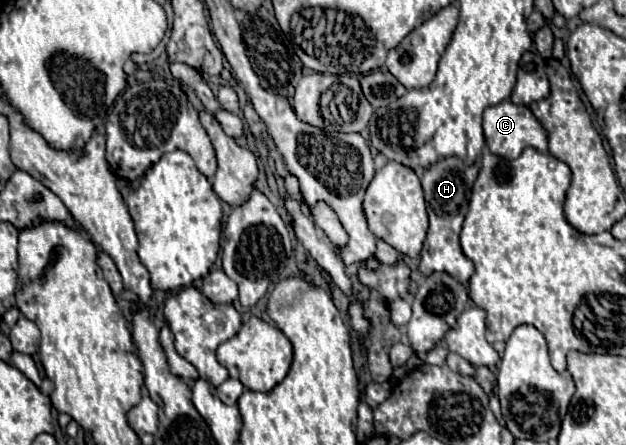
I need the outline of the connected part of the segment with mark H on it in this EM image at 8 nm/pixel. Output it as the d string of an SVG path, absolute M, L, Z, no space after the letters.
M457 157L443 159L443 161L431 165L423 173L421 185L425 191L427 213L429 213L429 231L427 231L427 239L425 239L425 245L421 251L421 263L419 263L419 271L423 275L429 275L433 271L445 271L451 277L455 277L457 281L461 281L463 285L469 283L469 277L473 275L475 265L461 251L459 233L461 233L465 213L469 209L469 193L471 193L473 181L477 179L477 173L479 173L479 169L475 165L465 167Z

